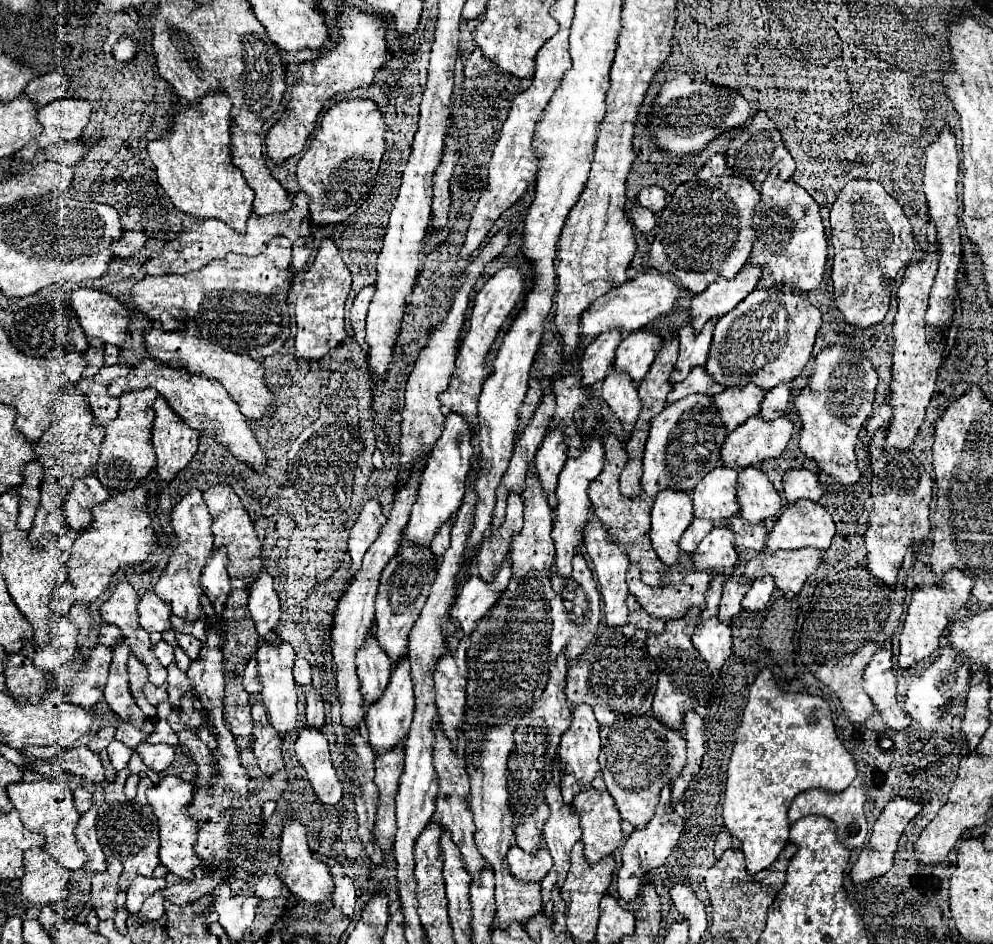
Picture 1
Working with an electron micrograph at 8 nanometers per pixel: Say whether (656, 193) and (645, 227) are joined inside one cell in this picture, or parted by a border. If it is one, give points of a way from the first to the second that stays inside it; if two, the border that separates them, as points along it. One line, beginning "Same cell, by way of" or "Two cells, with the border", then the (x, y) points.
Two cells, with the border (634, 201), (638, 205), (641, 205), (642, 207), (645, 207), (646, 209), (653, 211), (657, 215)

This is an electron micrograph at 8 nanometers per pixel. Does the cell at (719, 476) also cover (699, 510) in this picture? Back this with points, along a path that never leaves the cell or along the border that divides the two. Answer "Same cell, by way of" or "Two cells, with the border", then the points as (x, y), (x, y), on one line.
Same cell, by way of (708, 493)

